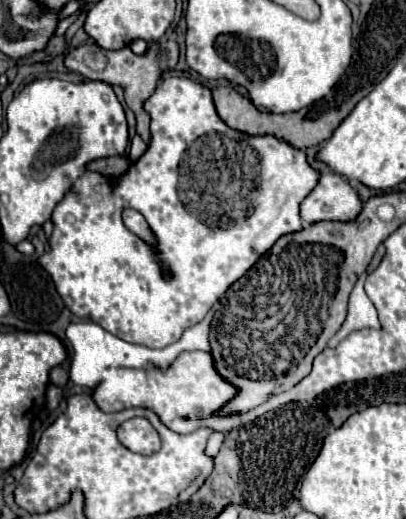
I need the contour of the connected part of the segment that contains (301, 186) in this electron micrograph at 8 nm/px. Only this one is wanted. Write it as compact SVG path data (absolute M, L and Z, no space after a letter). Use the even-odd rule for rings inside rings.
M163 78L145 102L145 110L151 116L153 134L147 152L115 188L97 172L87 172L79 178L75 188L51 214L51 250L39 258L39 264L49 272L57 292L75 316L97 322L127 342L165 348L177 342L189 326L201 322L227 288L261 254L273 248L277 238L303 230L299 204L315 188L319 174L309 166L303 150L275 136L241 136L241 140L249 142L261 154L261 182L253 194L253 214L245 222L237 222L237 226L209 230L177 198L177 162L181 162L185 146L193 138L209 134L209 130L221 130L229 138L237 138L237 134L217 116L211 92L189 78ZM123 208L135 208L147 218L159 240L157 254L119 220ZM157 258L163 258L163 264L171 268L171 280L161 278L163 264Z

